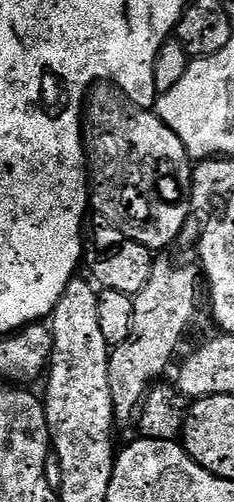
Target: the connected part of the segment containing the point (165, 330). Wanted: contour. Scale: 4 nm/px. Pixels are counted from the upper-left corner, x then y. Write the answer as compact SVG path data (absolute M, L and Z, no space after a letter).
M167 254L160 255L149 274L149 282L145 282L143 289L133 298L133 330L129 330L129 338L125 338L125 342L110 349L107 358L109 394L113 398L116 425L123 426L136 419L147 393L162 377L159 375L170 366L183 335L190 330L191 323L195 320L201 272L192 264L178 264L177 261L170 260Z

